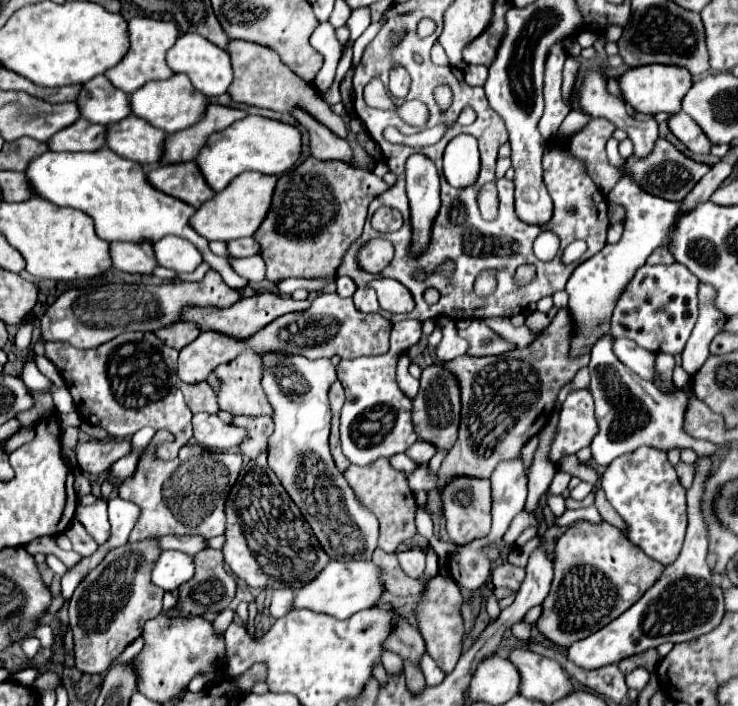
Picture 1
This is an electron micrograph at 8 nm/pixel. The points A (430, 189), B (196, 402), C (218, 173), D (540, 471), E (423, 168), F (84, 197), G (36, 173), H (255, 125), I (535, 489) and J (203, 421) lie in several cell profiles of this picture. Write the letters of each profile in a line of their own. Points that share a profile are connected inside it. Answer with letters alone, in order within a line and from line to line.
A E
B
C H
D I
F G
J

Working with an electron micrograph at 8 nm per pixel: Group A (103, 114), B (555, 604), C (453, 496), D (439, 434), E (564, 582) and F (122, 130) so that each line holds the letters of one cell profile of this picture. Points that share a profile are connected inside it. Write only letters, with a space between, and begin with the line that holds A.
A
B E
C
D
F

